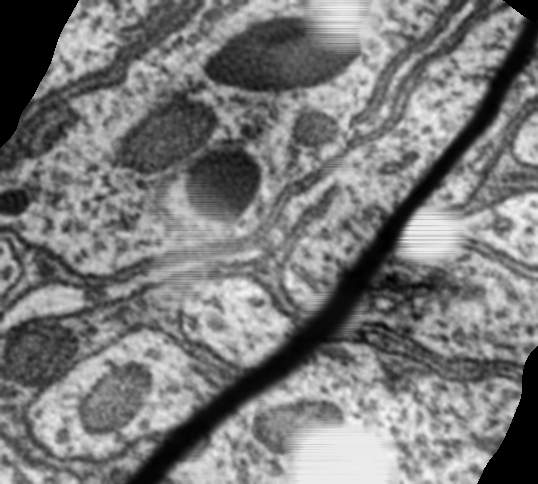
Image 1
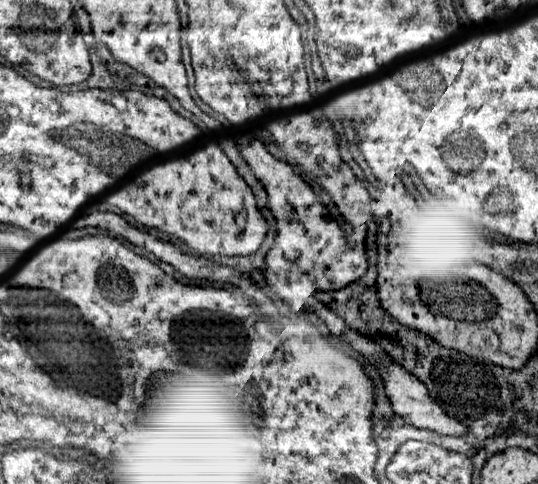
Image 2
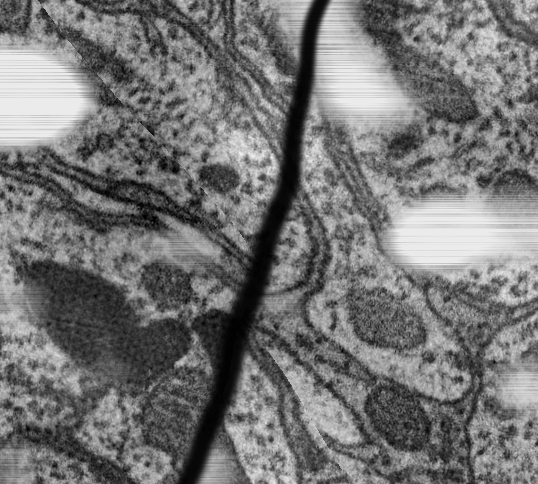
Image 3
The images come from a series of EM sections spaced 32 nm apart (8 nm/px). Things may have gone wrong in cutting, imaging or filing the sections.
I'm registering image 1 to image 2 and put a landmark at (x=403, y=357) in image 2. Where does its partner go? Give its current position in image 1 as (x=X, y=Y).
(x=94, y=314)

